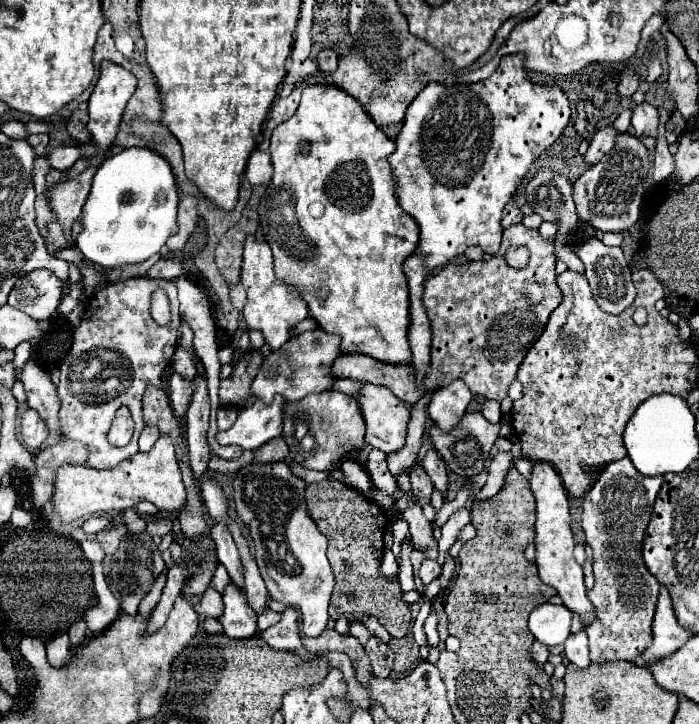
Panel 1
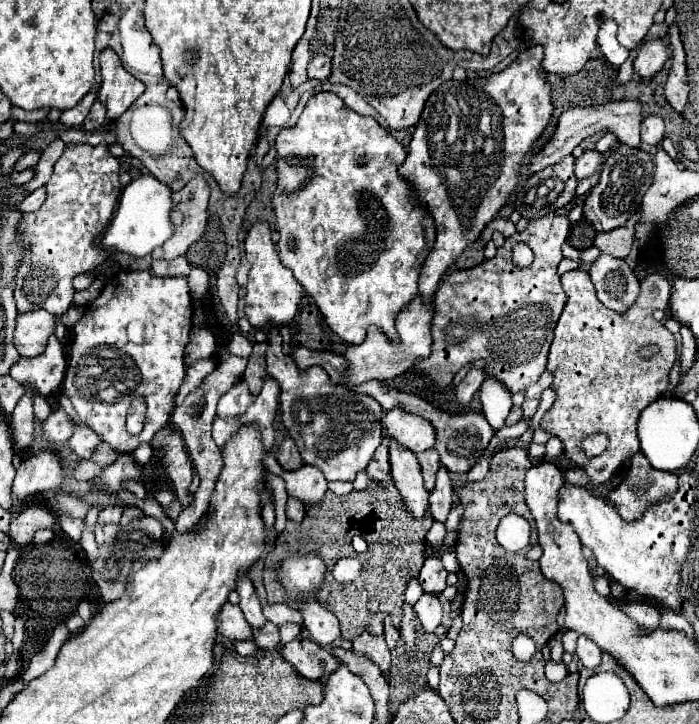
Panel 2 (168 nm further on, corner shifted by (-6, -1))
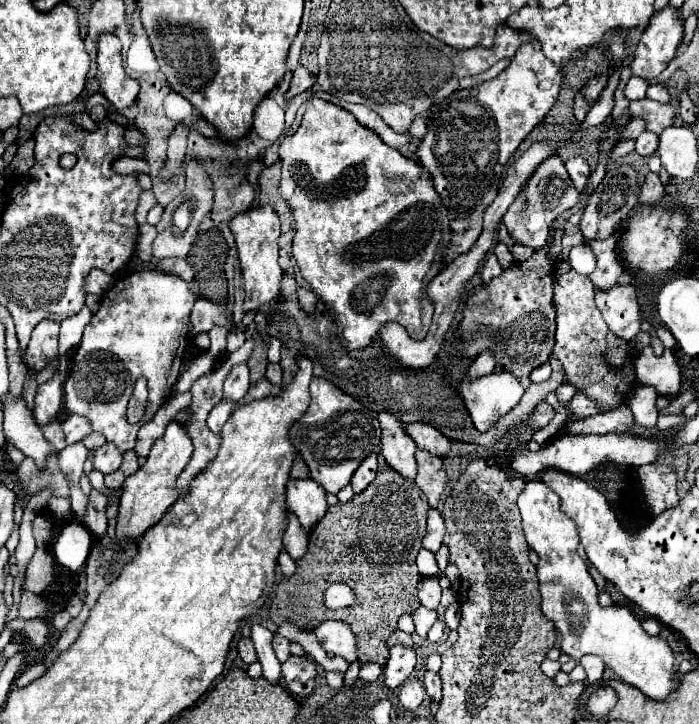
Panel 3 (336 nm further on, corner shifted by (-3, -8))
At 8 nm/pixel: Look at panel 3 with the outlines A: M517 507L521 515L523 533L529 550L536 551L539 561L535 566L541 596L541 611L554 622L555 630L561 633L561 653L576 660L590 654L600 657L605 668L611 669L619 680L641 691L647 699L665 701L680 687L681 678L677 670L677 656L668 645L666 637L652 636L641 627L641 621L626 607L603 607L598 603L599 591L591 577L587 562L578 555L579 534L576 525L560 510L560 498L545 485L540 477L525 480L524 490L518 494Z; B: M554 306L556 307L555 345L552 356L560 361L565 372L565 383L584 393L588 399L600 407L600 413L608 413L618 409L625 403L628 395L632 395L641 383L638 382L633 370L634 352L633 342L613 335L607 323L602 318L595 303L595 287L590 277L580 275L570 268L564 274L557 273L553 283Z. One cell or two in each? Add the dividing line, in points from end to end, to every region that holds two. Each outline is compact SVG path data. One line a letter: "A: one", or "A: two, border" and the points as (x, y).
A: one
B: one

